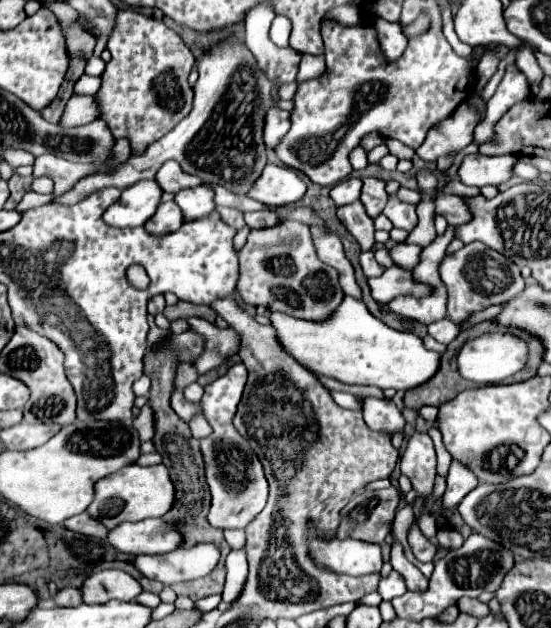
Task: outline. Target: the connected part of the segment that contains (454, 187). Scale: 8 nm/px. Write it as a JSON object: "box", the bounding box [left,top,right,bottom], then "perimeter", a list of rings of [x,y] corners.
{"box":[442,179,480,195],"perimeter":[[[458,179],[450,181],[442,191],[452,193],[452,195],[478,195],[478,193],[480,193],[478,187],[466,187],[466,185],[464,185],[462,181],[458,181]]]}

